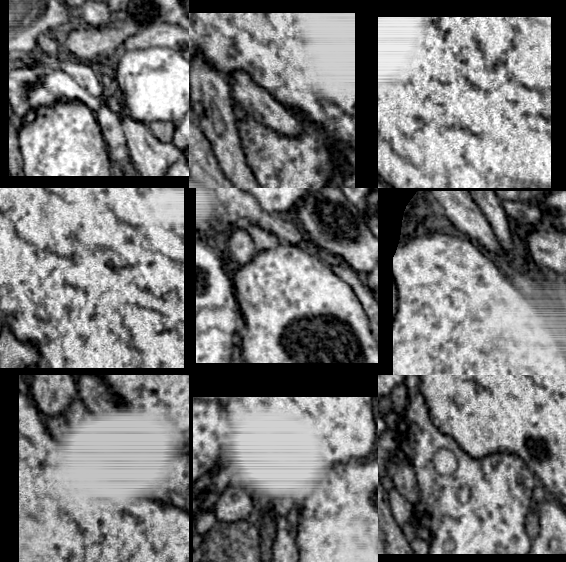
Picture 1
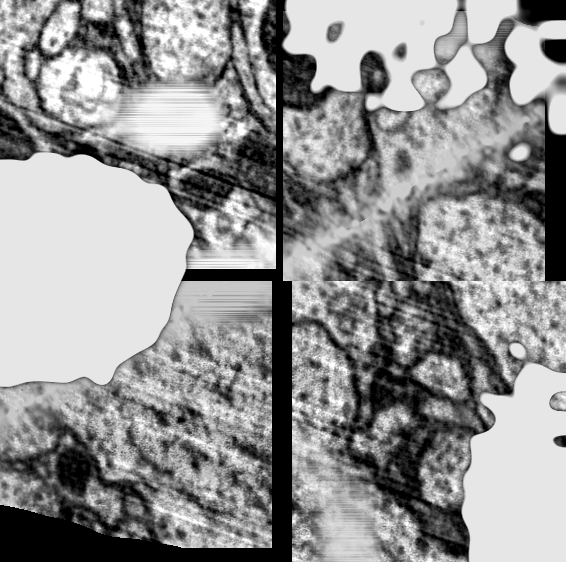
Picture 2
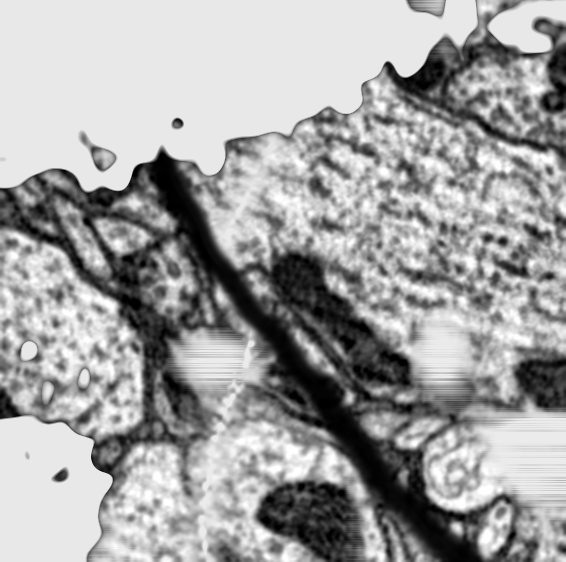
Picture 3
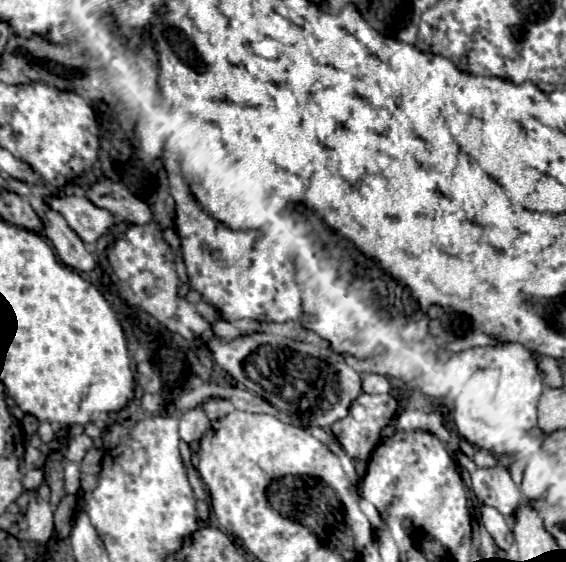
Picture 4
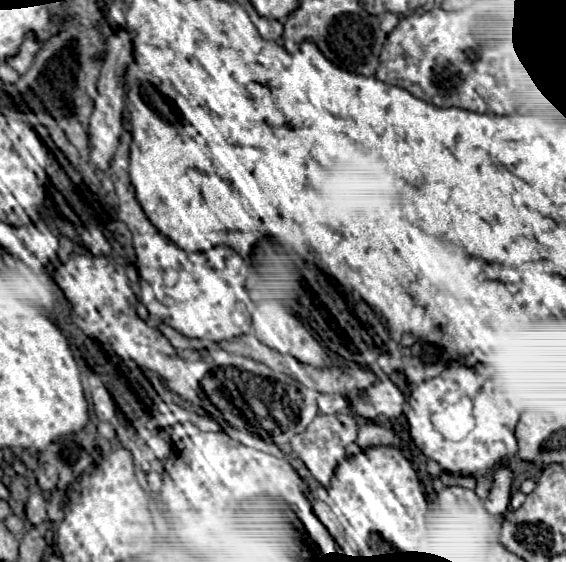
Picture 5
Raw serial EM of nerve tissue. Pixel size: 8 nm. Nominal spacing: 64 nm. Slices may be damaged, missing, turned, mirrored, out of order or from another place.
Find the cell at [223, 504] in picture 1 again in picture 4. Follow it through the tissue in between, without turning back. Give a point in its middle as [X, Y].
[33, 478]

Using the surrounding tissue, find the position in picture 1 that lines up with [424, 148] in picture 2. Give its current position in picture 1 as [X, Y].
[363, 518]

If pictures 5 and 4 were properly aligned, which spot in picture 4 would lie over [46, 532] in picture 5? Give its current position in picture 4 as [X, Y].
[80, 502]

